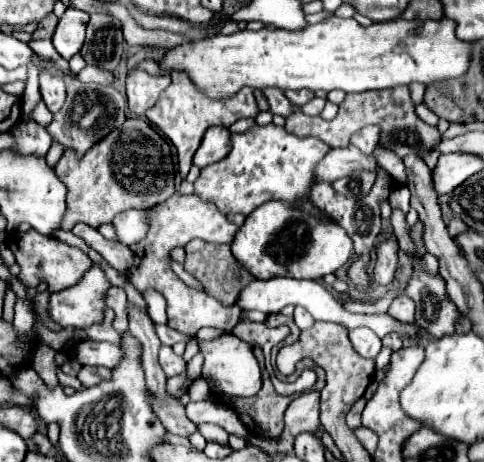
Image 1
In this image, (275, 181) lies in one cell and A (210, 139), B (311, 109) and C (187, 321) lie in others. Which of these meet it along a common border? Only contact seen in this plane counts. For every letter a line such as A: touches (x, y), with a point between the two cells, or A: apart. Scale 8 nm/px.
A: touches (223, 157)
B: apart
C: touches (211, 204)

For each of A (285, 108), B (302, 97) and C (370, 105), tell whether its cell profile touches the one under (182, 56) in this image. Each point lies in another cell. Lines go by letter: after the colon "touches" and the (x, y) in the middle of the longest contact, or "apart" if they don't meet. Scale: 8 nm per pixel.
A: touches (273, 87)
B: touches (299, 89)
C: touches (377, 89)

